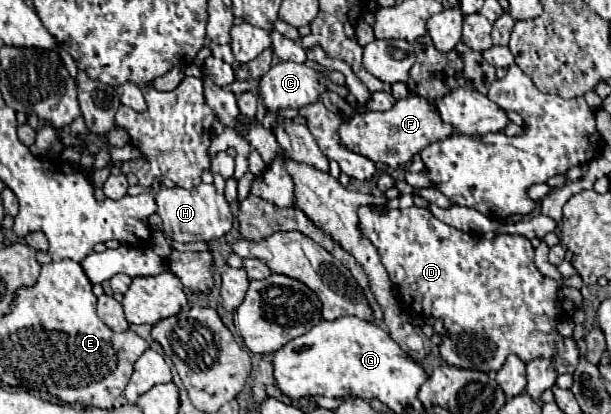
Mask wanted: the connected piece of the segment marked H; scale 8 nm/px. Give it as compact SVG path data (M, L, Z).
M199 183L191 191L183 187L171 187L171 189L161 189L155 193L155 201L159 207L159 217L163 219L163 233L173 237L179 243L191 243L197 239L203 241L213 241L229 233L233 225L233 215L231 207L225 199L225 195L217 193L215 185L211 183Z

